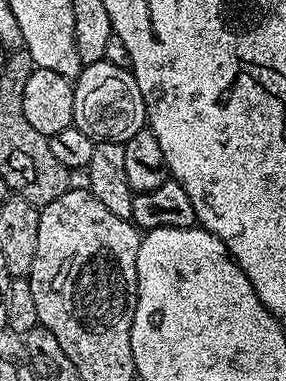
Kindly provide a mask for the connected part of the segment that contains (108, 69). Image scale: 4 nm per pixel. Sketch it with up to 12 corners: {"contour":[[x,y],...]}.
{"contour":[[87,63],[72,125],[123,143],[148,113],[131,69]]}

